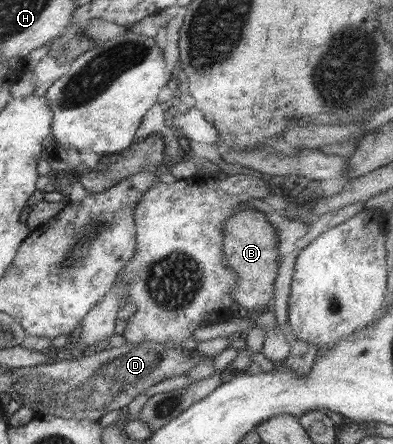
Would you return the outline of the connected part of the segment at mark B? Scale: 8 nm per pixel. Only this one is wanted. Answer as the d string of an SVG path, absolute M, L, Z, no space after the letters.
M253 208L233 214L225 220L223 227L223 261L237 273L237 284L230 297L247 310L269 311L272 307L268 306L268 302L274 301L275 282L279 274L278 229L266 219L265 213Z

